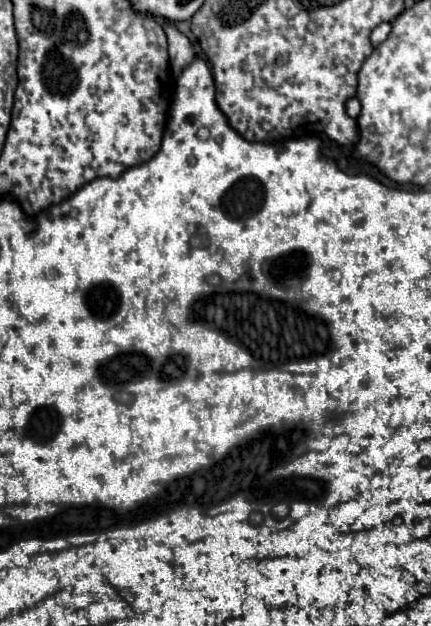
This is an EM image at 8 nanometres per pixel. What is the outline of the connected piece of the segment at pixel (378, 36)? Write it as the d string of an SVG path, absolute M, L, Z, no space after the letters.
M380 23L374 31L372 31L372 35L370 35L370 41L372 41L372 45L374 47L378 47L378 43L382 43L386 37L388 37L388 33L390 33L390 23Z

